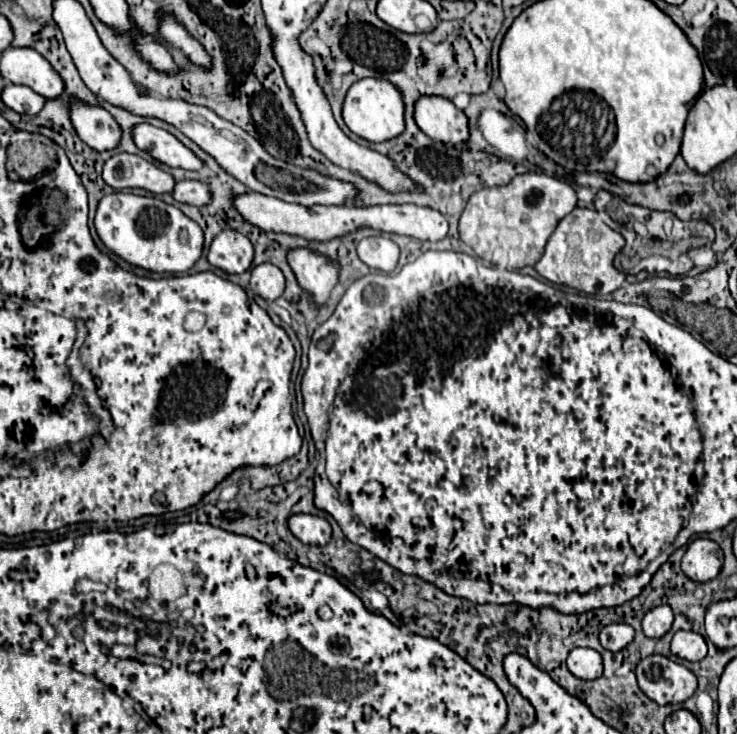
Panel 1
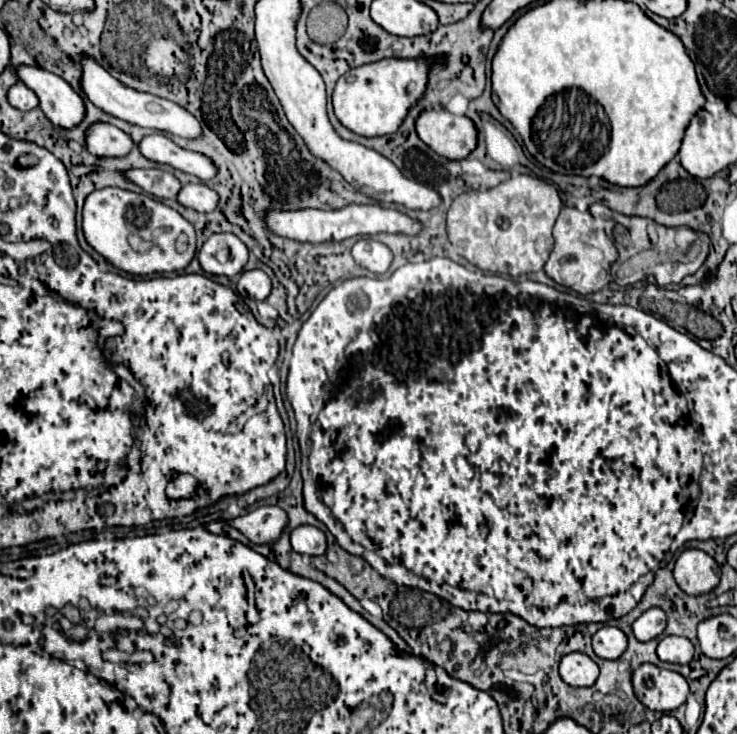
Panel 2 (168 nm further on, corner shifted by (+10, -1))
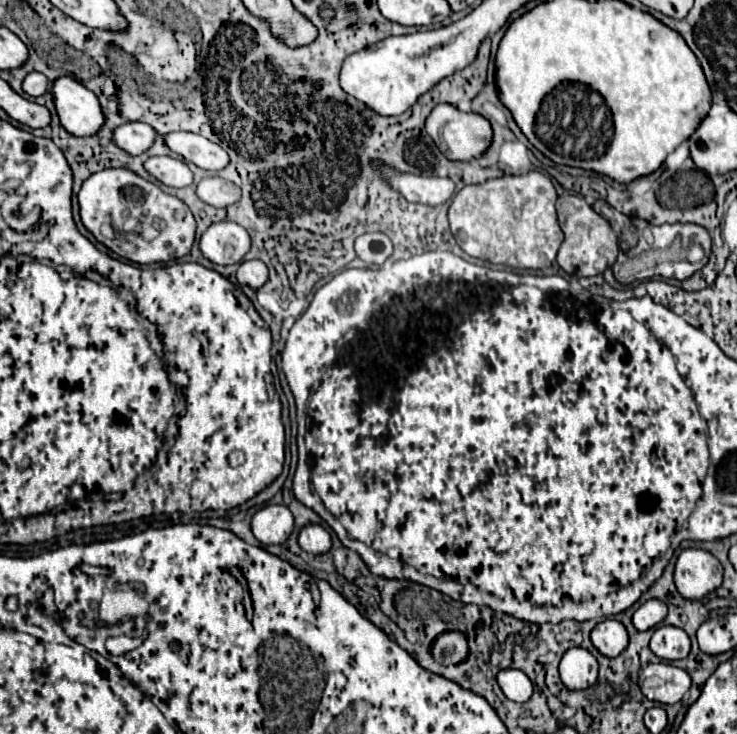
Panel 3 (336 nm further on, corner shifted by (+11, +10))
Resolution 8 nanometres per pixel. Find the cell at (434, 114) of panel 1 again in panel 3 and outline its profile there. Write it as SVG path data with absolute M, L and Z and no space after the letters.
M441 103L433 107L433 111L429 113L425 121L425 129L431 135L431 139L437 143L441 153L445 153L445 157L449 157L451 161L469 161L469 159L481 157L485 149L489 147L491 135L493 135L491 125L483 115L473 113L473 111L463 113L449 103Z

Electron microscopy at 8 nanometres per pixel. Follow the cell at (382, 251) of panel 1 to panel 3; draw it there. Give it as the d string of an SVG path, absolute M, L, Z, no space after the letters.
M363 233L355 241L355 251L369 265L383 265L393 253L393 243L385 233Z

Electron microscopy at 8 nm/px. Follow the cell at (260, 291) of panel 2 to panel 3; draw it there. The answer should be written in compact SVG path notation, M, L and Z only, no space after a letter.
M259 259L243 261L237 269L237 281L241 285L249 285L251 289L259 289L267 283L267 265Z

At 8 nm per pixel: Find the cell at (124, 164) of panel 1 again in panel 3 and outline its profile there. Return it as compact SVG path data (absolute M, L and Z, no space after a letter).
M149 157L145 161L145 169L149 175L169 187L187 187L193 183L191 169L173 157Z

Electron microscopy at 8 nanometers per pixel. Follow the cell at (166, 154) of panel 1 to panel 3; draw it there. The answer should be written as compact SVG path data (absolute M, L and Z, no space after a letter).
M165 133L165 145L181 155L185 161L195 163L207 171L219 171L229 163L229 155L209 139L195 135L195 133Z

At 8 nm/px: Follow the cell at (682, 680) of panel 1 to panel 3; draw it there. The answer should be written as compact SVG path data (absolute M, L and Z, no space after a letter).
M647 663L639 671L639 687L651 701L677 703L689 691L691 677L687 671L669 663Z

